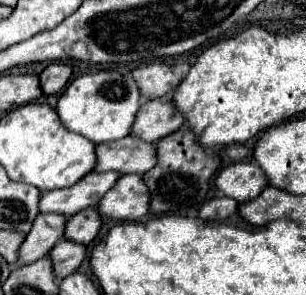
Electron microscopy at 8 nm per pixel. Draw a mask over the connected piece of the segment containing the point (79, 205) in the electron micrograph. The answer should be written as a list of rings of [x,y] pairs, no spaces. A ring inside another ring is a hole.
[[[91,171],[71,187],[43,193],[39,209],[41,213],[63,213],[69,217],[87,207],[95,207],[103,199],[103,195],[117,183],[119,177],[121,173],[113,171],[111,173]]]

